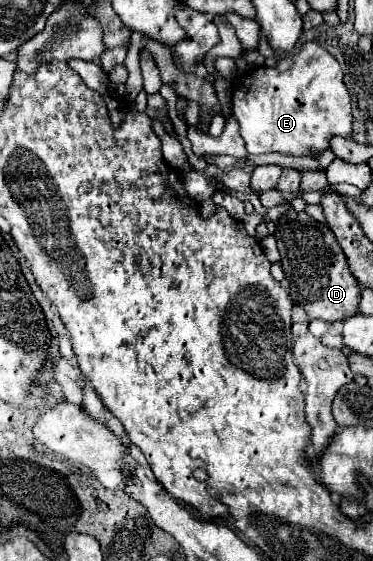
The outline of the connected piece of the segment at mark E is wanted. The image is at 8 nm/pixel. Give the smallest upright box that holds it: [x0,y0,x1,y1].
[233,43,351,157]

